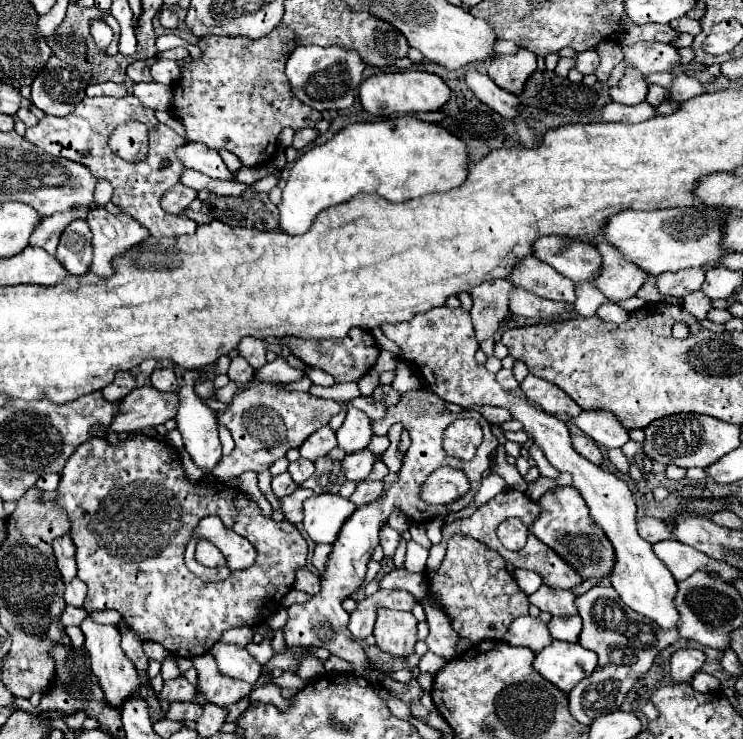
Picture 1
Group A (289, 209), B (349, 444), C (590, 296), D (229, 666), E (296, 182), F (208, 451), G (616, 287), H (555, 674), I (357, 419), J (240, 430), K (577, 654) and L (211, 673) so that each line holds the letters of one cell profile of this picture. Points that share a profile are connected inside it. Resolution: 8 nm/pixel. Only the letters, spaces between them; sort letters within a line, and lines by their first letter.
A E
B I
C
D
F
G
H K
J
L

